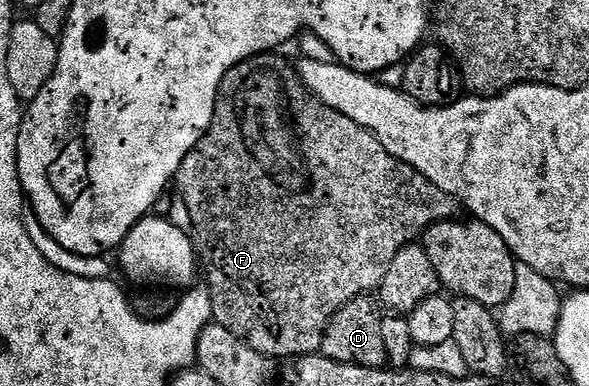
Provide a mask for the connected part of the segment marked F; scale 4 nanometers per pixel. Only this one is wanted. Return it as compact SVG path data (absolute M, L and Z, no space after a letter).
M281 53L257 55L246 63L231 68L225 75L221 91L217 94L217 112L213 124L195 145L195 149L187 153L183 165L177 170L175 187L181 190L181 199L189 210L189 219L197 226L197 231L205 242L205 248L200 248L199 255L204 266L205 263L209 266L207 290L213 302L215 322L235 333L235 337L242 339L251 349L267 357L318 354L335 313L339 313L339 309L343 309L343 305L353 299L376 292L387 277L387 269L391 269L391 261L395 261L395 253L399 253L399 249L416 244L434 223L455 219L459 215L459 204L455 196L441 191L439 185L435 185L423 173L396 159L373 132L363 129L363 125L313 95L302 81L300 70L294 64L292 67Z

